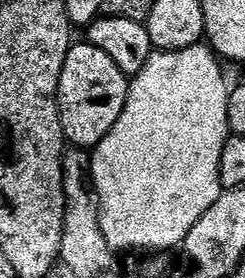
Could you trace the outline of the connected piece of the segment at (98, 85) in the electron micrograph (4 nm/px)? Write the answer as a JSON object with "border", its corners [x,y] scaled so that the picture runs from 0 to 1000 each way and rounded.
{"border":[[[335,144],[290,162],[261,216],[261,245],[237,306],[237,399],[253,421],[253,478],[265,507],[302,532],[380,532],[441,489],[441,475],[490,432],[514,353],[531,342],[535,284],[441,201],[371,151]]]}

